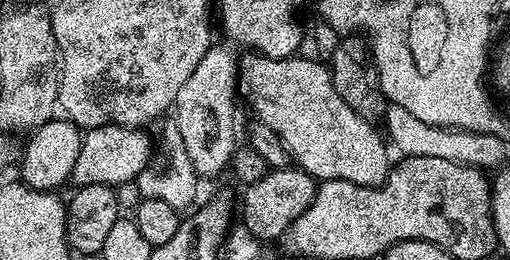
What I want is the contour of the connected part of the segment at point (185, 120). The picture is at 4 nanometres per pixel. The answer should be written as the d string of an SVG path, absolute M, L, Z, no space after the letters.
M220 60L208 72L208 80L199 71L190 74L174 105L176 112L175 131L190 154L190 162L197 177L216 176L232 163L233 153L238 148L236 142L236 104L232 99L238 89L238 72L226 61Z

